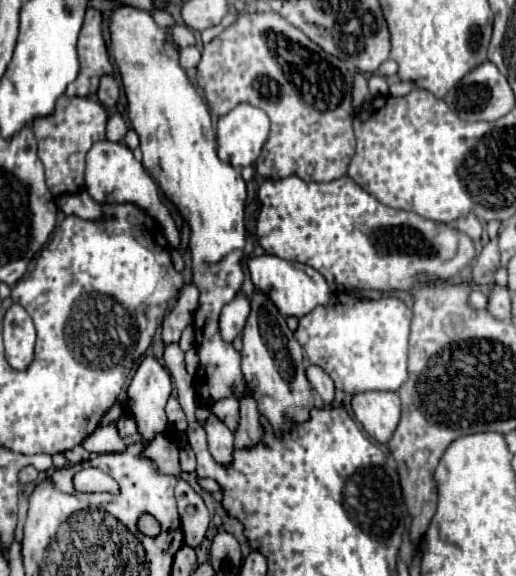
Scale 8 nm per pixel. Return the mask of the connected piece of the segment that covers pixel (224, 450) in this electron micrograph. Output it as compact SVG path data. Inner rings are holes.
M209 415L205 421L205 431L207 431L207 443L209 443L209 453L217 463L229 465L231 463L231 453L233 453L233 433L221 419L215 415Z

